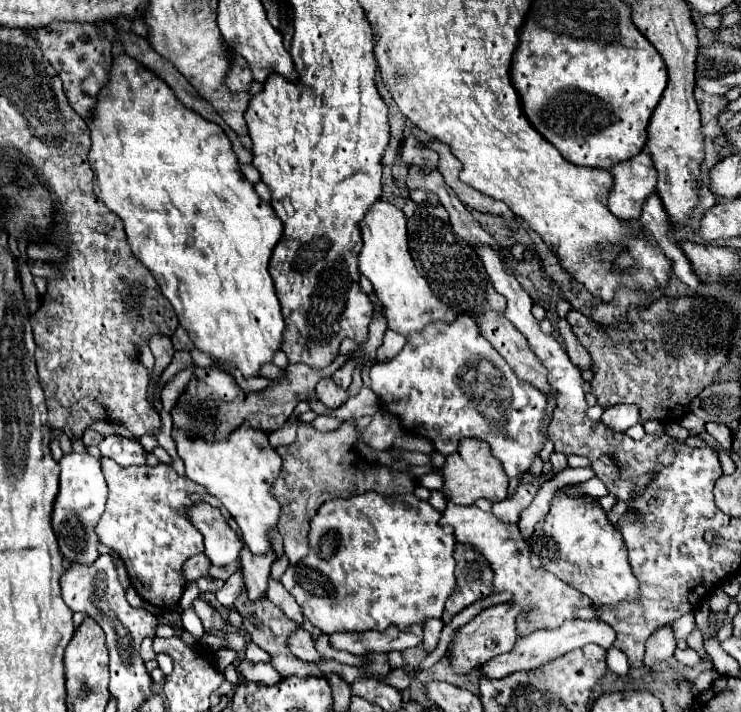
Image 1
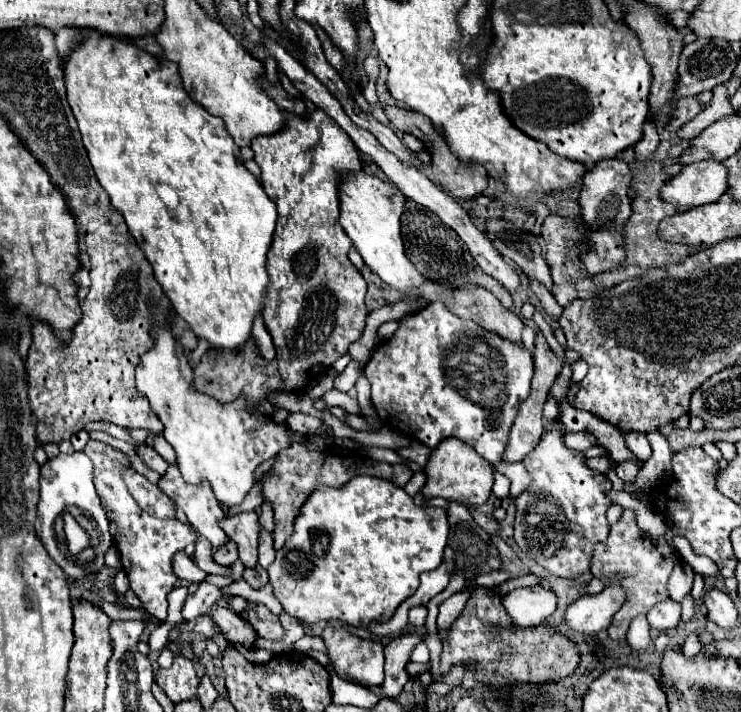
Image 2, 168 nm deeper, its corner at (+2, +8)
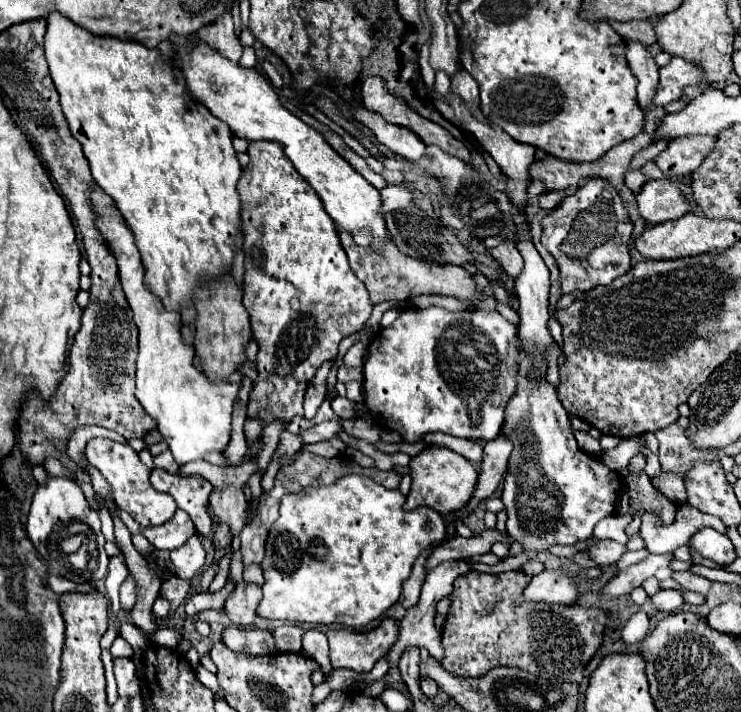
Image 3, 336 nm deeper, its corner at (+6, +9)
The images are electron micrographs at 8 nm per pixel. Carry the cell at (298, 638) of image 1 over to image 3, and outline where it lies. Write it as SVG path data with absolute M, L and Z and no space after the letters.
M237 581L229 597L225 599L225 615L237 627L253 627L255 611L261 601L261 587L255 583Z

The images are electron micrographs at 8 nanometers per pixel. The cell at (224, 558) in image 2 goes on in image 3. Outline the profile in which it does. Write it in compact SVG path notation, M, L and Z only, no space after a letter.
M217 523L215 529L213 529L213 547L219 549L219 547L227 547L231 543L231 531L225 523Z

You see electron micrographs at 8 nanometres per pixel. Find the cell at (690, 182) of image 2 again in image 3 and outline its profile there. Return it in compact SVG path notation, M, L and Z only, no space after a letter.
M647 181L635 199L639 215L651 225L679 219L691 209L671 181Z

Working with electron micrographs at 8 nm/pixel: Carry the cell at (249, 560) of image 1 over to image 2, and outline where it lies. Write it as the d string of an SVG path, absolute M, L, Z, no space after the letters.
M241 512L231 518L223 518L221 528L239 546L239 560L245 568L257 566L257 548L259 548L259 516L255 512Z

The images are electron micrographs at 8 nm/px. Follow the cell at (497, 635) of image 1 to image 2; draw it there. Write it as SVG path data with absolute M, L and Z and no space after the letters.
M541 586L519 588L503 596L503 606L515 626L541 626L557 608L557 596Z

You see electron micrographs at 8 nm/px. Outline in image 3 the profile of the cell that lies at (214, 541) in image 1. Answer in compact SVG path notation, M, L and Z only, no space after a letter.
M153 469L149 479L157 491L169 493L177 501L177 507L189 513L199 535L203 535L203 537L209 535L213 523L211 523L209 513L205 511L205 503L209 499L213 485L205 477L201 477L201 475L179 475L179 473L173 475L165 469Z

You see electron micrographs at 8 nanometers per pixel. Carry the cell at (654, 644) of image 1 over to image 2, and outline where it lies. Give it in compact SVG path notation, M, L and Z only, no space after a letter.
M669 598L669 602L661 602L661 604L653 606L653 610L649 610L649 614L647 614L647 620L649 620L651 628L665 632L679 624L679 616L681 616L681 604L673 602Z

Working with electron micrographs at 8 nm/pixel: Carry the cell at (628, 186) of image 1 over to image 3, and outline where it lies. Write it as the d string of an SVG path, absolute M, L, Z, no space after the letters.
M589 179L585 185L577 187L577 191L565 197L563 203L541 221L541 225L541 243L559 265L561 293L589 291L597 285L609 285L631 267L629 239L633 223L629 221L617 191L601 179Z

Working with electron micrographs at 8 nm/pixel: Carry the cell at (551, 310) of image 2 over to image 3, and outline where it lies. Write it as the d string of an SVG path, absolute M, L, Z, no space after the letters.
M511 241L499 243L499 247L495 247L495 249L491 251L491 255L495 257L495 261L497 261L511 277L513 277L513 275L521 269L521 265L523 265L521 255L519 255L519 251L515 249L515 245L513 245Z

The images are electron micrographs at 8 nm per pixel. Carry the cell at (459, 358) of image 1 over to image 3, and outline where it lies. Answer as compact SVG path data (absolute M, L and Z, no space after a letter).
M425 307L425 309L403 309L401 315L395 319L395 323L387 329L381 329L377 333L377 337L371 341L369 345L369 355L367 361L363 365L363 389L365 389L365 405L369 409L369 415L373 417L373 421L381 427L381 429L389 429L389 431L397 431L401 435L403 441L407 443L415 443L421 441L427 433L447 433L453 437L461 437L461 439L495 439L499 435L501 429L501 421L503 421L503 413L505 413L505 405L509 401L509 397L513 395L515 389L515 381L517 381L517 329L515 325L511 325L501 313L497 311L481 311L481 309L467 309L467 311L447 311L443 307Z

